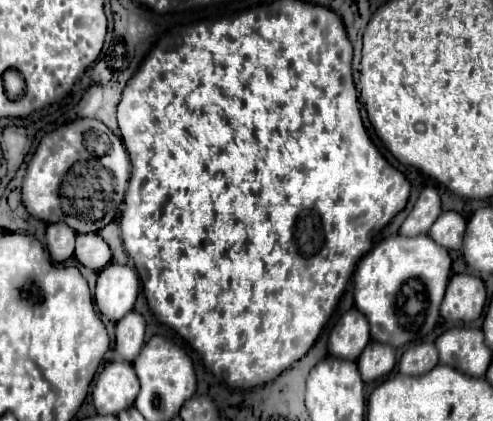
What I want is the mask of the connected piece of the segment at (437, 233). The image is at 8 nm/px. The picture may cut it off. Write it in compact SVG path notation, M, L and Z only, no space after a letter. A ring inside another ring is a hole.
M446 210L438 216L438 220L430 228L430 236L434 242L438 242L444 248L460 248L462 246L462 236L466 230L466 218L460 216L454 210Z

